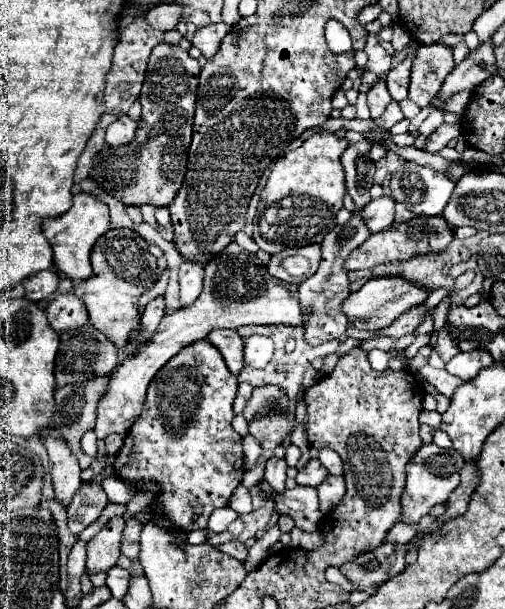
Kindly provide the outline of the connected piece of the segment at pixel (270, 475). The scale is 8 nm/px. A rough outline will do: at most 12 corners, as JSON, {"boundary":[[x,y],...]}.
{"boundary":[[271,458],[265,482],[273,488],[271,500],[285,490],[287,462]]}

